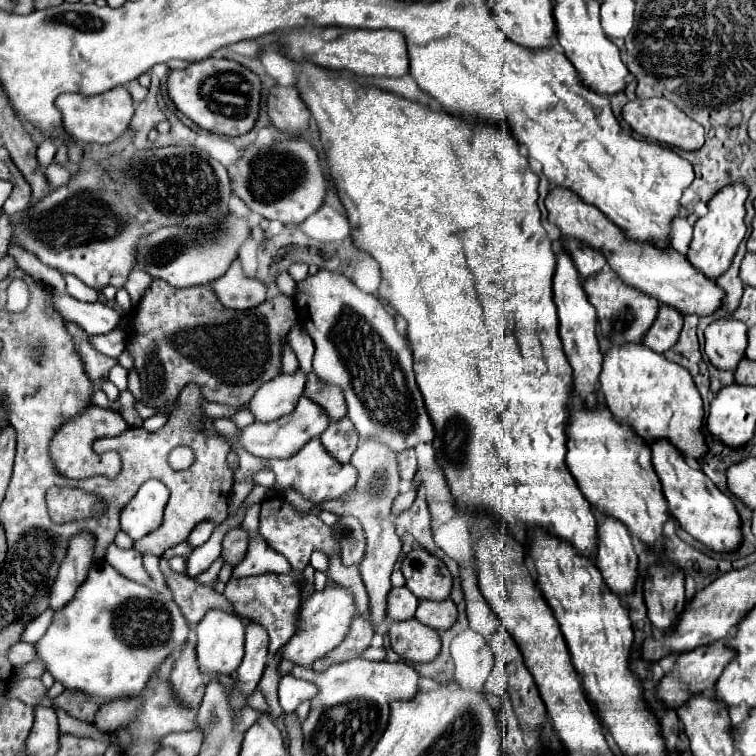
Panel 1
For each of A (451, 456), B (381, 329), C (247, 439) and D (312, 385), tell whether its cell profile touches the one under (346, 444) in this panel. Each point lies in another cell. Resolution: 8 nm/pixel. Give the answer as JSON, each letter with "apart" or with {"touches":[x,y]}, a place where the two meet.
{"A":"apart","B":{"touches":[353,425]},"C":{"touches":[324,430]},"D":{"touches":[338,419]}}

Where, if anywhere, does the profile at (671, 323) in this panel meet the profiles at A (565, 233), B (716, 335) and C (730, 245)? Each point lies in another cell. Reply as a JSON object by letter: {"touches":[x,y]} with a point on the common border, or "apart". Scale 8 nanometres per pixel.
{"A":{"touches":[673,308]},"B":"apart","C":"apart"}

